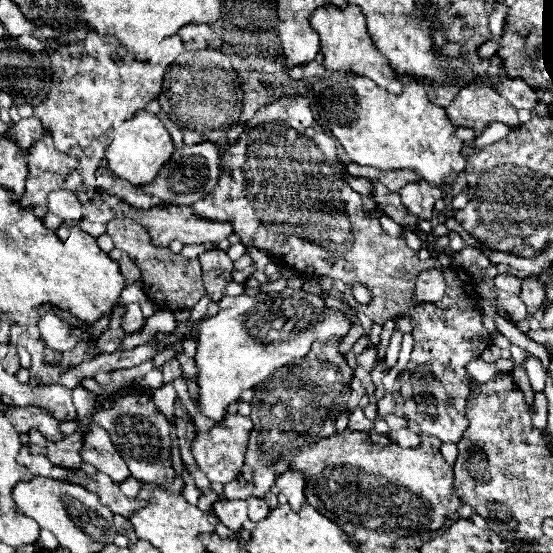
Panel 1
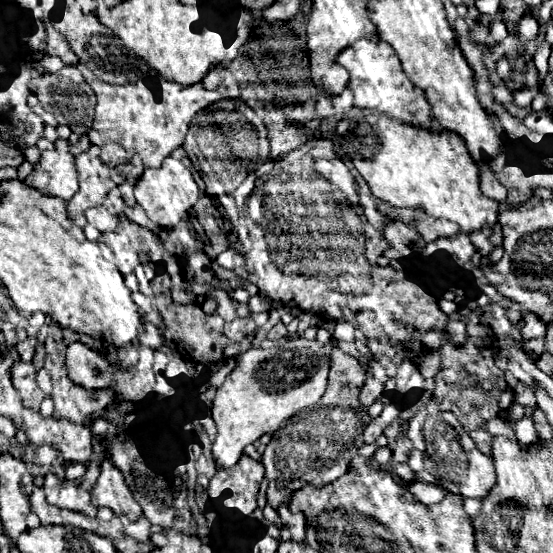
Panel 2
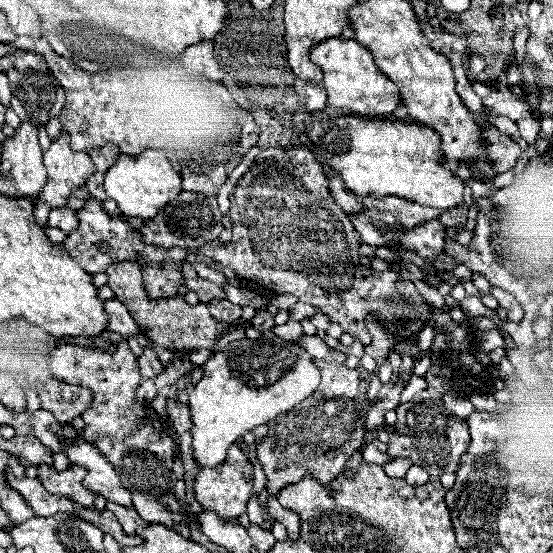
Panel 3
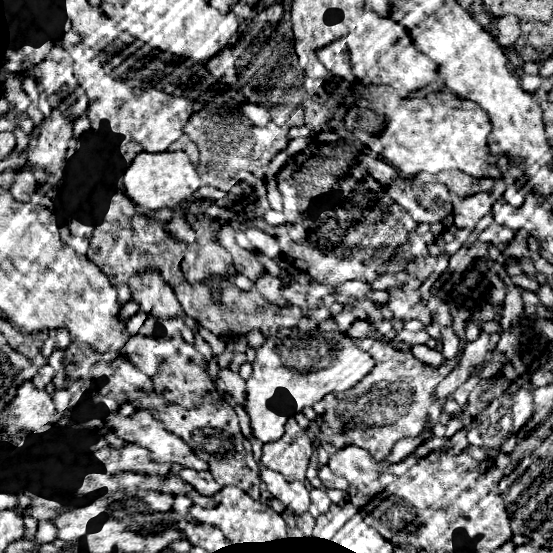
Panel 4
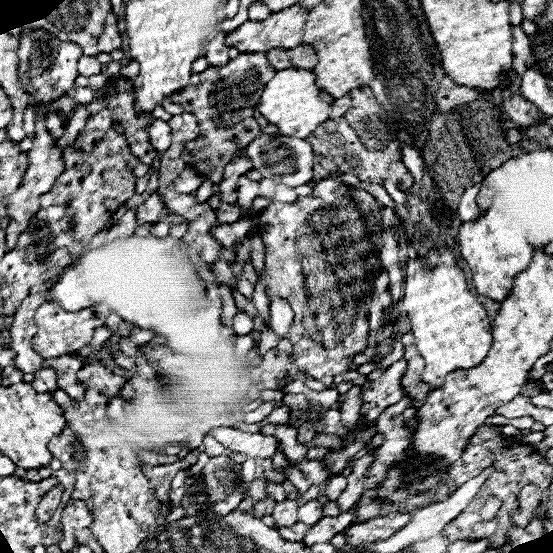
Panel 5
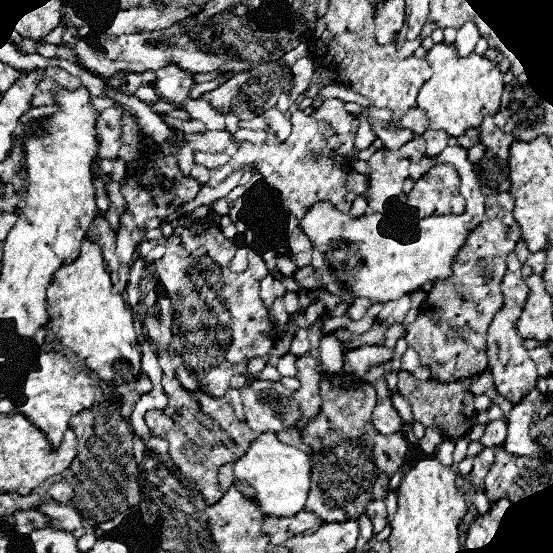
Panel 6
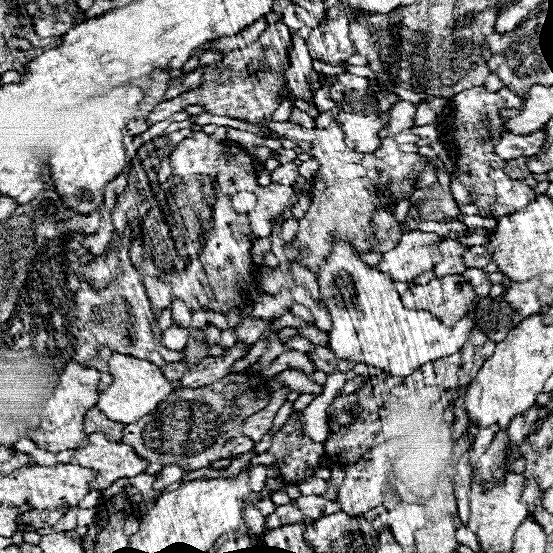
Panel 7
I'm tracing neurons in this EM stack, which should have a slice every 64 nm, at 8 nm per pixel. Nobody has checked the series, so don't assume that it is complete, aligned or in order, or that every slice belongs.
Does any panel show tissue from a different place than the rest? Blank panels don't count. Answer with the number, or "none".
none

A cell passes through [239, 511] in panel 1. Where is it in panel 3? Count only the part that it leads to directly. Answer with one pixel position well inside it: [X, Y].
[229, 533]

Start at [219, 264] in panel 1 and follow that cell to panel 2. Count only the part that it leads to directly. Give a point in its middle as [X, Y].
[227, 309]

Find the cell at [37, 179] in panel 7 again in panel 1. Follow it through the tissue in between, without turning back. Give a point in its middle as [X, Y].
[348, 48]

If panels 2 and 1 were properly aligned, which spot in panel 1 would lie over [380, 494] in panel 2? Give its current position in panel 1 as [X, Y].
[369, 446]

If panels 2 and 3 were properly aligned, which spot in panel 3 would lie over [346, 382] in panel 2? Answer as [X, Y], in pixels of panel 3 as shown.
[339, 377]

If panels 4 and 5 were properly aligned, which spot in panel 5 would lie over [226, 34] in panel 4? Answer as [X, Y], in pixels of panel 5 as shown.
[477, 89]

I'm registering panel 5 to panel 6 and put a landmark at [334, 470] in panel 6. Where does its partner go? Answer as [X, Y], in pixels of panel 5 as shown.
[244, 95]

